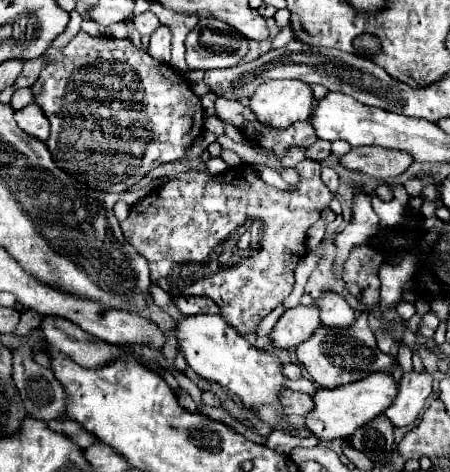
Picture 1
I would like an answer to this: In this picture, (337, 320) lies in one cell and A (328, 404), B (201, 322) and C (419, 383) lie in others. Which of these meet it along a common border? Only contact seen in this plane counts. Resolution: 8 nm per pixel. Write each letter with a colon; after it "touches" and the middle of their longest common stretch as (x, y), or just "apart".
A: apart
B: apart
C: apart

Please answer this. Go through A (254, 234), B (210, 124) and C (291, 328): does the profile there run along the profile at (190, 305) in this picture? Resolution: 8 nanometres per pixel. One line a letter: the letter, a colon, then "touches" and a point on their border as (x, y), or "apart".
A: touches (202, 296)
B: apart
C: apart

